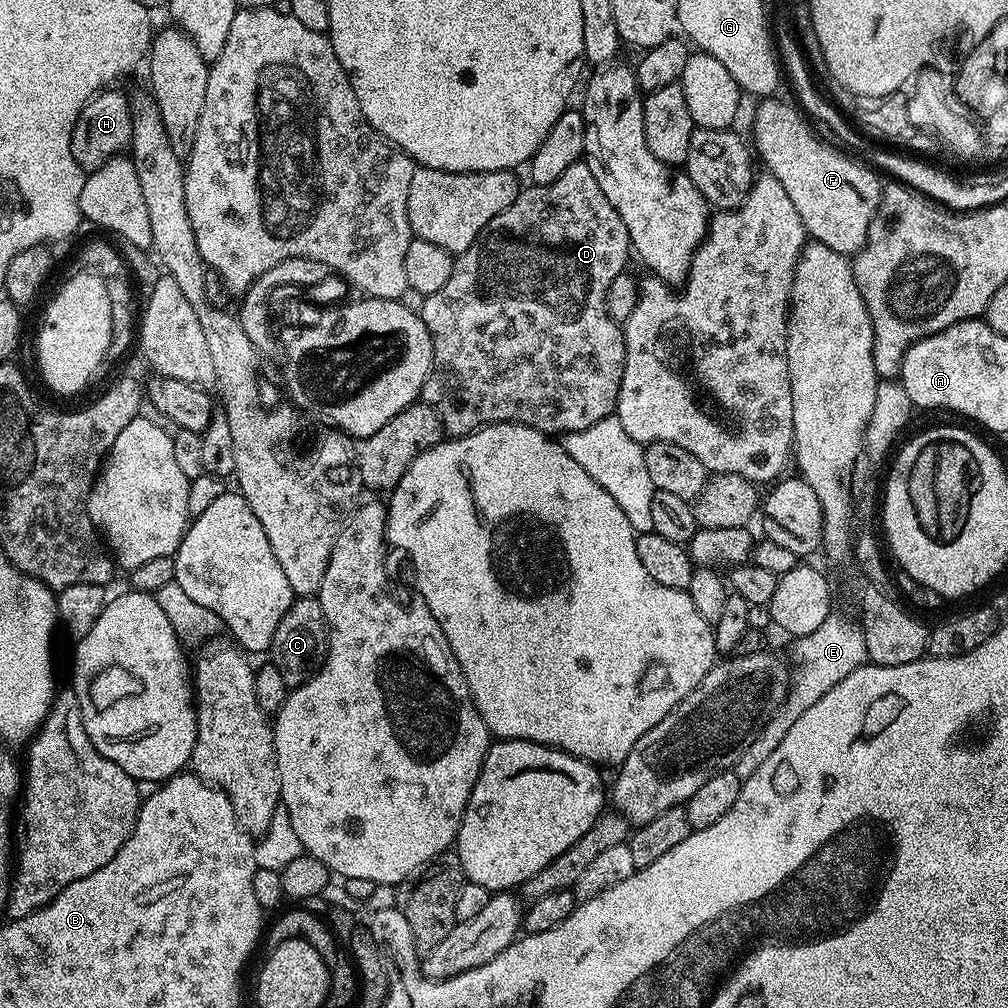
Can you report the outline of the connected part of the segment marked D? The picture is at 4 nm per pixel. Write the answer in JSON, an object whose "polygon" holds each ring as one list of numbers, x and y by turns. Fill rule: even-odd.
{"polygon":[[581,162,570,166,570,170,566,170,566,174,562,174,562,178,558,178,553,184,532,184,525,187,517,196,516,201,510,206,506,206,506,210,502,210,502,214,498,214,498,218,494,218,485,226,484,231,480,233,479,238,475,240,467,248,465,252,459,253,455,257,450,279,447,280,446,286,442,286,442,290,438,290,434,294,425,296,424,305,419,312,419,317,423,320,426,330,432,339,432,369,424,383,424,391,422,393,423,403,428,404,436,413,442,422,445,433,449,437,469,436,472,432,477,432,480,428,486,427,488,424,525,424,534,430,545,434,563,434,565,432,577,432,578,430,586,430,590,426,594,426,594,422,602,422,602,418,613,415,616,410,616,403,620,397,620,387,622,386,622,370,624,369,624,359,626,358,626,346,624,345,624,330,619,323,612,319,607,310,607,292,610,290,611,283,614,278,623,273,628,268,628,256,632,252,632,239,626,230,626,222,622,222,622,218,618,218,618,210,614,210,614,206,610,206,610,198,606,198,606,194,602,194,602,186,598,186,598,178,594,178,594,174,590,174,590,166,586,162]]}

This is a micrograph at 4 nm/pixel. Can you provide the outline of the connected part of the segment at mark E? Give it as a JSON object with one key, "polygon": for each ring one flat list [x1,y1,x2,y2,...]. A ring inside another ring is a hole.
{"polygon":[[839,614,830,615,826,622,822,622,822,626,818,626,818,630,814,630,814,634,806,634,795,641,797,664,794,664,788,699,784,701,779,712,769,720,768,725,760,731,756,740,750,742,750,746,746,746,746,754,738,758,734,769,737,776,746,778,754,774,754,770,758,770,762,762,766,762,766,758,770,758,770,754,778,750,778,742,786,738,786,730,790,730,790,726,798,722,801,714,810,710,810,706,814,706,818,698,834,690,834,686,838,686,842,678,846,678,846,674,854,674,854,670,861,668,868,660,863,631,858,627,857,621,852,620,847,620]]}

